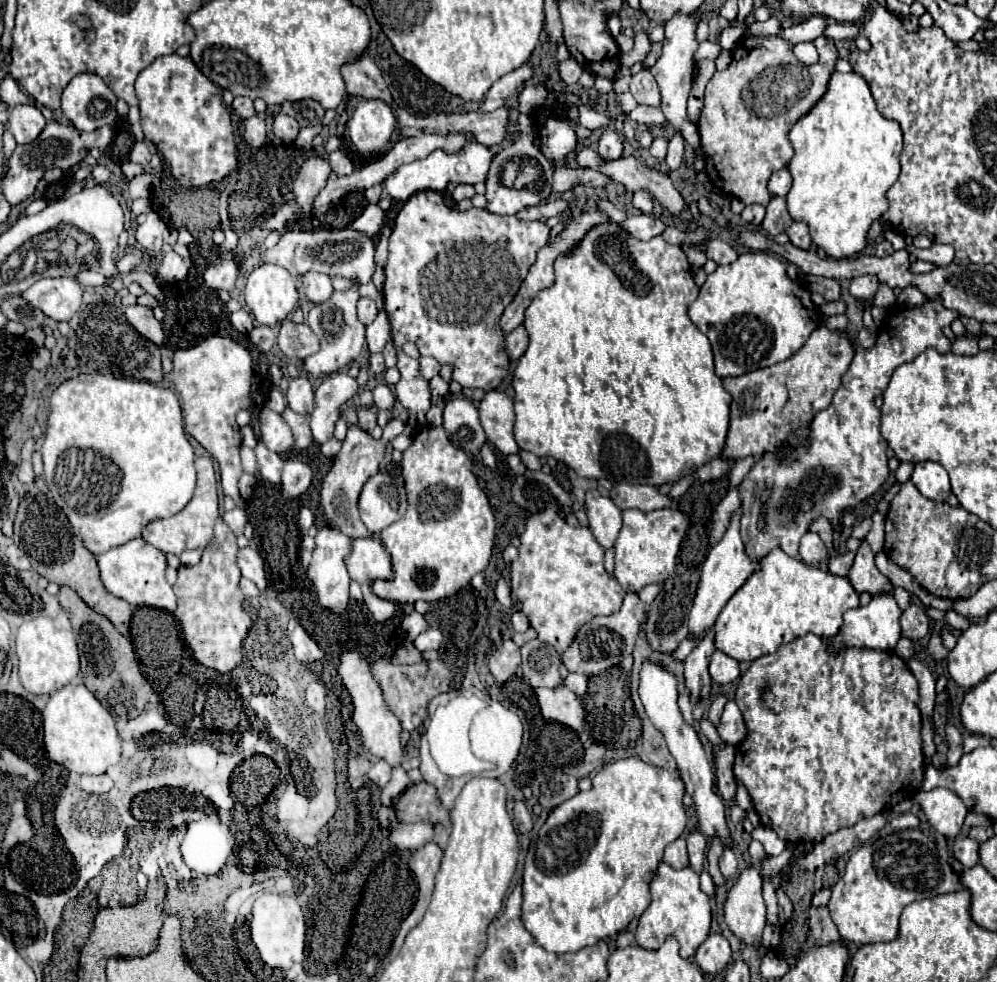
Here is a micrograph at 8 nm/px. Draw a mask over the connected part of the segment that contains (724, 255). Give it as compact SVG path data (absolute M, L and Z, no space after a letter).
M721 239L709 241L705 255L707 255L709 259L713 259L715 263L719 263L719 265L729 265L729 263L733 263L733 261L739 257L737 249L735 249L733 245L721 241Z

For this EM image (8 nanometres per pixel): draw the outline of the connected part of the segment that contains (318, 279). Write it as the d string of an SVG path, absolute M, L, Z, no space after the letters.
M317 271L305 273L301 277L301 283L303 283L303 293L315 305L325 303L331 297L331 293L333 293L333 285L331 285L329 277L323 275L323 273L317 273Z

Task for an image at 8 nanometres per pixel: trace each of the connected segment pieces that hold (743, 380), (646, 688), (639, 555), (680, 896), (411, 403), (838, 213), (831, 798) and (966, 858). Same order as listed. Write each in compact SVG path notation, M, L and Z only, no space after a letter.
M819 325L807 343L787 361L751 371L739 377L723 379L723 387L731 393L731 421L721 459L739 461L749 455L761 457L781 447L793 427L801 427L823 411L837 391L843 373L853 359L853 347L845 333L833 333Z
M645 659L643 665L641 665L641 673L639 673L639 697L641 697L641 703L643 703L651 723L663 733L663 737L667 741L667 747L669 747L669 753L677 761L677 769L679 769L681 779L687 787L687 793L695 801L695 811L697 811L697 817L699 817L701 831L709 837L719 835L725 843L729 843L729 829L727 829L727 823L725 823L725 803L713 791L713 769L711 769L711 763L709 763L709 759L705 755L705 749L701 745L699 733L693 725L689 725L683 719L681 709L677 705L679 691L677 691L675 675L671 675L661 663L655 663L653 659Z
M657 509L657 511L623 511L623 527L615 543L615 579L629 593L637 593L649 583L663 583L675 571L681 541L689 527L687 517L679 509Z
M661 863L651 885L651 903L639 917L635 931L635 943L643 949L657 949L663 945L667 935L675 935L679 941L679 951L687 959L695 955L697 947L707 939L711 927L711 905L709 897L699 889L699 875L685 867L681 871L673 869L669 863Z
M419 191L415 193L411 199L407 199L407 203L403 205L403 209L399 211L397 219L395 219L395 227L391 231L391 237L389 237L389 257L387 257L387 265L385 265L385 287L383 287L383 297L385 297L385 313L389 317L389 323L391 323L391 337L393 337L393 343L395 343L395 349L397 349L397 369L401 373L401 379L399 383L395 385L395 397L399 399L399 403L407 409L409 413L409 425L415 427L415 429L423 429L427 425L425 421L425 415L427 411L433 407L431 403L431 389L429 389L429 381L421 375L419 371L419 359L413 359L409 355L403 353L403 343L407 341L413 341L419 349L421 355L431 355L435 359L439 359L439 363L453 363L453 381L457 383L463 383L463 387L481 387L485 391L493 391L499 387L499 383L503 381L503 377L507 375L507 369L509 369L509 359L503 351L503 333L501 329L497 329L499 325L499 315L503 313L505 305L511 303L511 299L515 297L521 281L525 279L529 267L535 263L535 255L541 247L545 247L549 241L549 227L539 223L539 221L523 221L515 215L509 215L509 217L499 217L487 209L477 209L477 207L471 207L467 211L459 211L455 207L449 207L447 203L443 203L443 195L439 191Z
M833 71L825 95L791 127L789 141L795 149L789 163L793 177L793 187L787 193L789 215L795 221L805 221L809 225L813 243L817 243L817 247L821 247L829 257L843 259L861 253L865 249L869 225L887 211L887 191L901 171L899 157L903 151L903 137L899 123L879 113L867 81L859 73Z
M807 633L791 643L781 645L775 653L755 659L739 679L735 703L739 705L747 725L747 737L735 747L737 749L735 763L733 763L735 781L749 791L753 799L753 807L761 819L761 825L773 829L787 843L819 843L829 833L837 833L843 827L853 827L859 819L871 817L883 809L895 807L903 799L915 797L921 789L925 763L921 751L921 713L917 707L919 689L917 689L917 679L913 677L907 663L897 653L859 649L859 647L843 647L837 653L829 653L821 637Z
M957 837L957 839L953 841L953 857L955 857L959 863L963 863L965 867L977 865L977 861L979 861L977 849L979 849L979 843L977 843L975 839Z

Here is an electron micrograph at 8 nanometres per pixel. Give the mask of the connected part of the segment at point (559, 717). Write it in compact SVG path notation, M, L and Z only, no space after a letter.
M557 687L537 689L535 693L541 713L547 721L557 721L575 731L581 731L585 727L585 709L581 705L581 699L573 691L569 691L567 687Z

